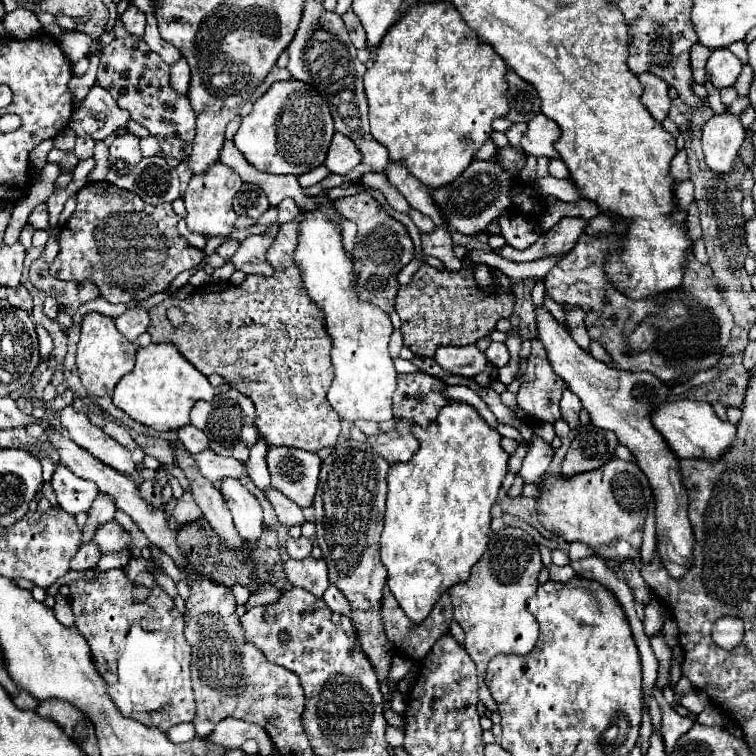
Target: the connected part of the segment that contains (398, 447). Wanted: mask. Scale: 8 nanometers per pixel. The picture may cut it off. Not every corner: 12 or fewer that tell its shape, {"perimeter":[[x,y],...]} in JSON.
{"perimeter":[[411,434],[369,436],[391,464],[407,462],[419,448]]}

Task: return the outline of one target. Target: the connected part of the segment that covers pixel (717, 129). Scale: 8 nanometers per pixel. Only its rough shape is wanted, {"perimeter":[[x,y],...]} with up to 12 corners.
{"perimeter":[[729,110],[701,136],[707,166],[731,172],[745,128]]}

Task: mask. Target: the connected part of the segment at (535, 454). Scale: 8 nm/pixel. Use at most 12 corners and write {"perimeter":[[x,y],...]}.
{"perimeter":[[541,438],[529,442],[519,476],[539,482],[553,458],[553,450]]}

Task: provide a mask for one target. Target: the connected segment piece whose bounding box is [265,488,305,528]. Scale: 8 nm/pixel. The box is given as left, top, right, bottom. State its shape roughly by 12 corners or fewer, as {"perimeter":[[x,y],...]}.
{"perimeter":[[267,490],[283,526],[303,524],[303,510],[279,490]]}

